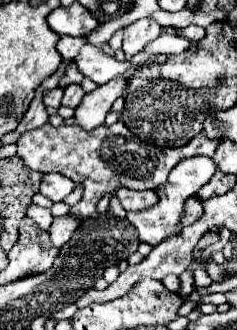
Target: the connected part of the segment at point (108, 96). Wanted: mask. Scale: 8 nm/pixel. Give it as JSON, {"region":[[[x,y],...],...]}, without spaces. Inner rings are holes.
{"region":[[[132,66],[132,70],[128,70],[122,78],[116,78],[116,82],[108,82],[88,92],[74,112],[76,124],[84,130],[92,130],[94,126],[104,124],[104,118],[110,112],[112,102],[126,92],[126,82],[130,80],[130,74],[134,74],[136,68],[138,66]]]}

